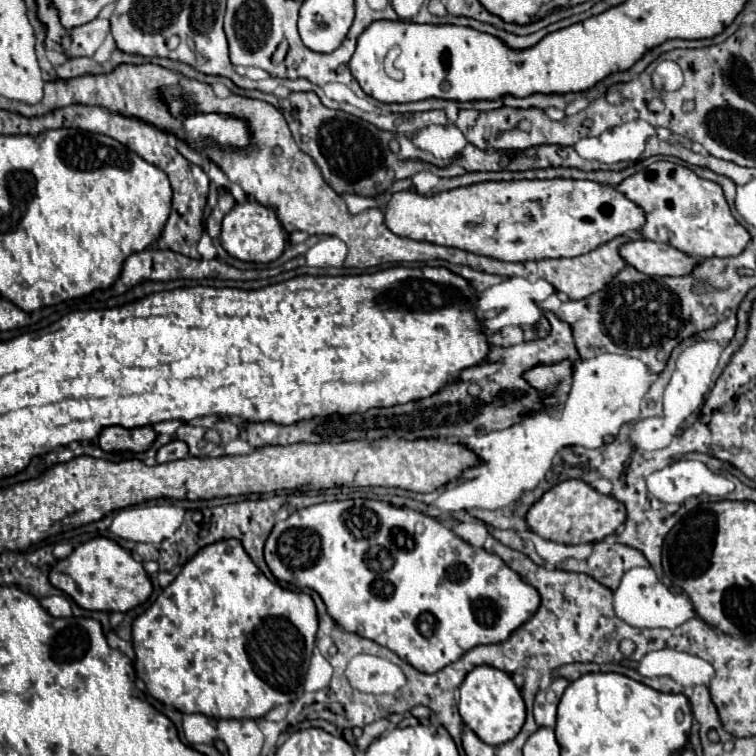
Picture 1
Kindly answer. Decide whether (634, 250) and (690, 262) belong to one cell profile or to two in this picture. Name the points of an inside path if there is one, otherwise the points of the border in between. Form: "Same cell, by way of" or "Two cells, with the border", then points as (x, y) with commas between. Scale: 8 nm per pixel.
Same cell, by way of (642, 252)

